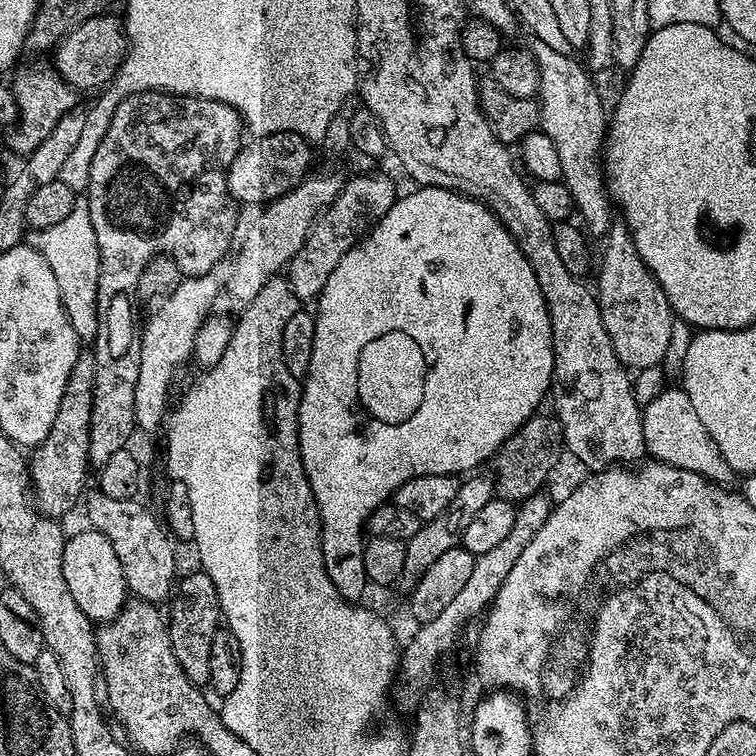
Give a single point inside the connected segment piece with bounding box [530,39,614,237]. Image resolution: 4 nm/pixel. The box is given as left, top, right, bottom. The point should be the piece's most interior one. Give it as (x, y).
(571, 114)

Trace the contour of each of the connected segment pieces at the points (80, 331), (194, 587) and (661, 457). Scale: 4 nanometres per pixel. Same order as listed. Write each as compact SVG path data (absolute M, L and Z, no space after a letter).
M78 202L74 210L62 222L49 228L33 231L30 243L50 262L54 278L58 278L58 290L62 294L68 321L74 326L77 336L92 338L96 333L96 291L100 273L100 251L94 234L94 222L90 222L87 203Z
M203 570L188 572L179 577L171 597L172 613L167 613L168 637L172 653L186 678L197 686L207 685L210 678L210 642L222 624L222 613L214 582Z
M665 387L657 398L641 409L643 418L643 440L645 451L653 459L661 463L678 466L679 469L690 470L702 476L707 476L713 483L730 486L738 474L733 471L717 446L717 442L710 436L702 424L700 415L694 409L690 396L683 387Z

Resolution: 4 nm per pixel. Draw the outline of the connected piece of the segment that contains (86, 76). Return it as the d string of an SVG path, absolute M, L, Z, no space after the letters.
M101 14L92 16L60 39L54 49L54 67L60 77L77 90L83 88L103 89L119 70L124 54L128 50L128 35L124 33L124 22L119 15Z

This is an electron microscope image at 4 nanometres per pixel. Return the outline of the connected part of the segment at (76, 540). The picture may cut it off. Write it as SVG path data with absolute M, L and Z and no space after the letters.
M95 530L87 531L76 532L73 536L71 533L65 539L62 574L66 578L66 586L70 586L74 602L78 602L78 610L82 610L90 621L107 622L113 620L124 607L129 595L128 584L124 581L122 566L118 562L118 554L114 554L110 538Z

